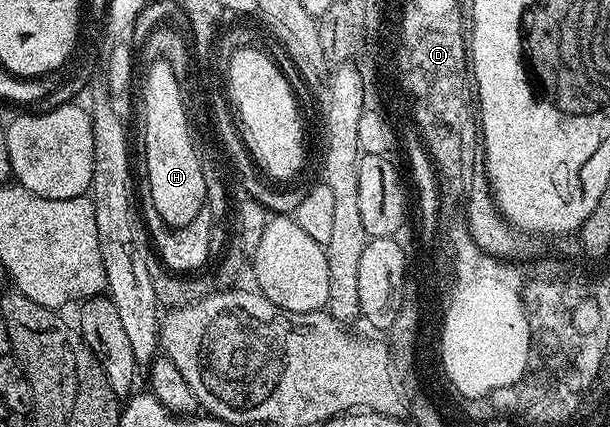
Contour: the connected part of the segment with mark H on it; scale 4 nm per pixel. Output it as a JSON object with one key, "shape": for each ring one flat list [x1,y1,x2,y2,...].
{"shape":[[154,61,149,67,150,70,145,74,145,87,141,90,141,106,145,109,145,178,149,181,149,199,148,201,155,208,155,212,159,212,159,216,165,222,166,226,186,226,191,224,191,220,195,220,195,216,199,216,201,210,206,209,206,194,203,180,203,172,201,171,201,164,203,161,202,155,197,155,197,150,193,147,193,134,189,131,189,124,191,124,191,117,188,111,185,110,184,104,181,102,179,81,176,80,176,75,172,72,171,65,165,61]]}

